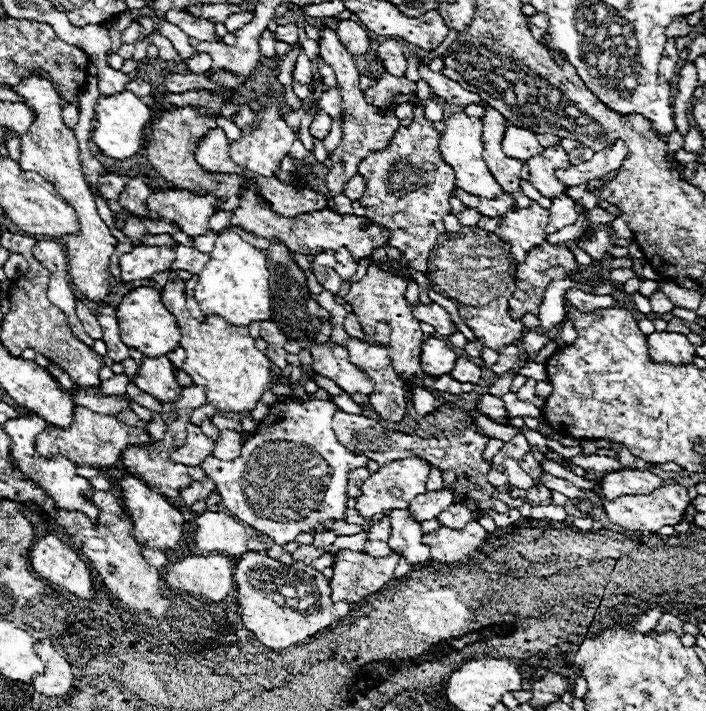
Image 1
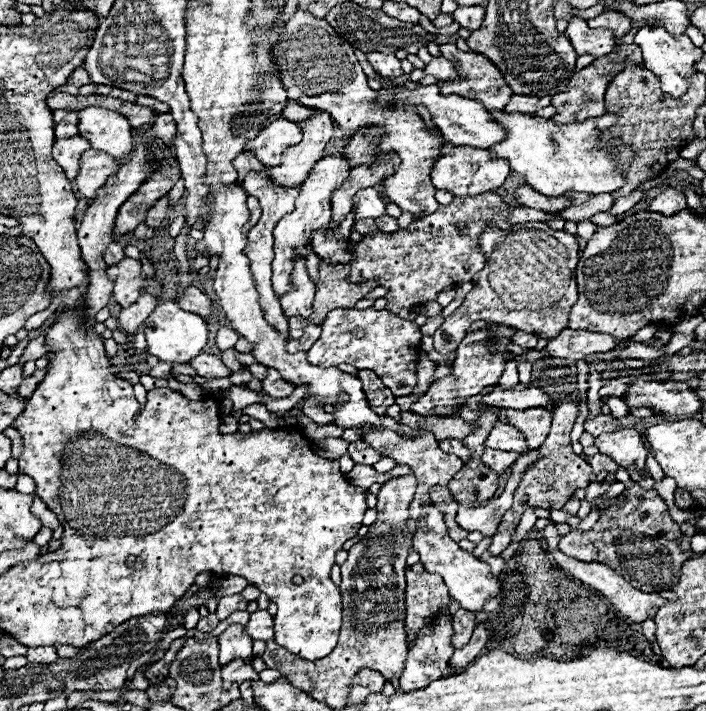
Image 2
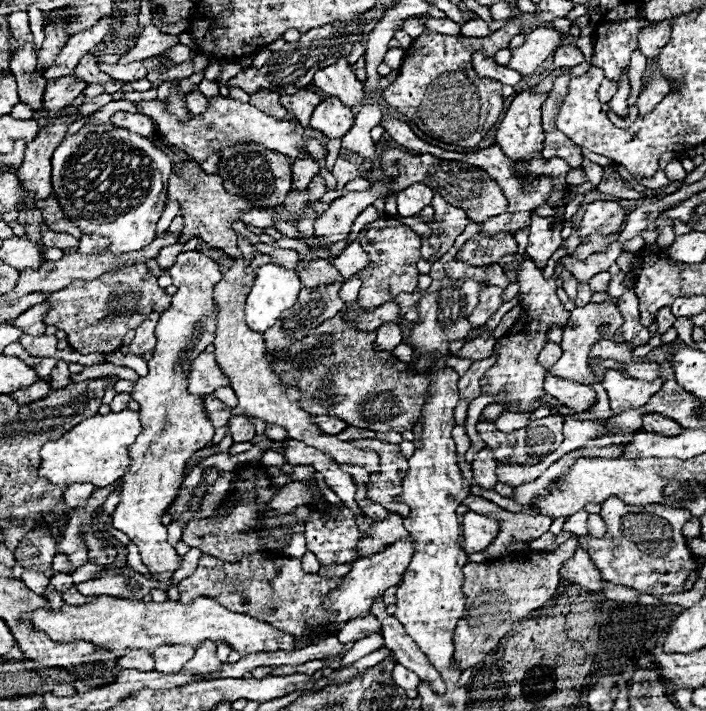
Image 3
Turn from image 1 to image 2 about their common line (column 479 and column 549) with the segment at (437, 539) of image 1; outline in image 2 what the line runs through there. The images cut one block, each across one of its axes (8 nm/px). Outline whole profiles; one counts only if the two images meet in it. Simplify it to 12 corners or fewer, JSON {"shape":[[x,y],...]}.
{"shape":[[554,524],[542,532],[564,572],[598,590],[634,622],[654,618],[666,600],[632,588],[600,562],[558,550]]}

